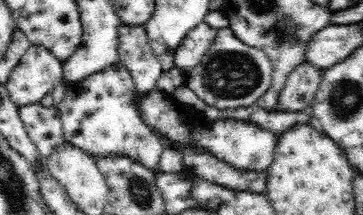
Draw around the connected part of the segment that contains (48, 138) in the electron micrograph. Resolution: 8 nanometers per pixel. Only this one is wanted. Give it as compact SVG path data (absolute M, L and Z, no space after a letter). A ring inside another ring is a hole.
M40 102L25 105L18 108L18 113L40 157L47 159L59 145L66 142L56 102L49 107Z

